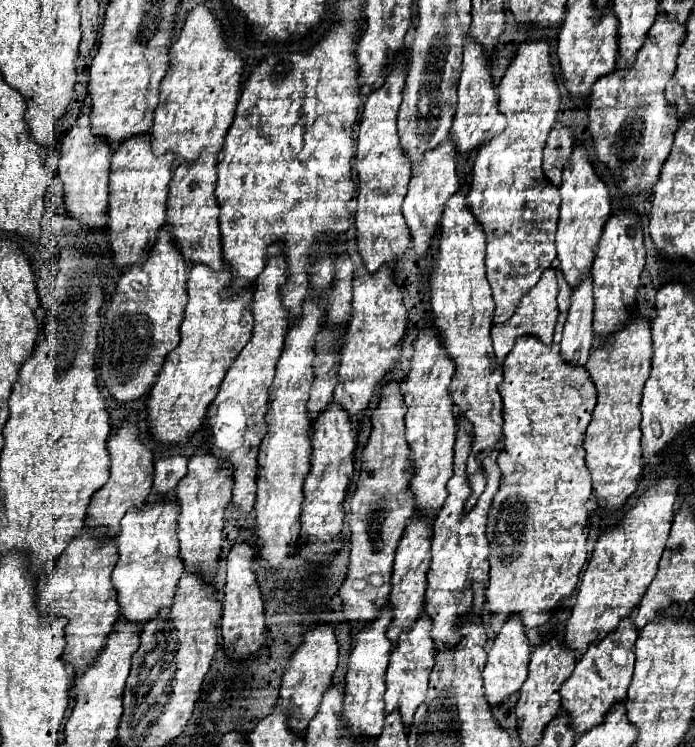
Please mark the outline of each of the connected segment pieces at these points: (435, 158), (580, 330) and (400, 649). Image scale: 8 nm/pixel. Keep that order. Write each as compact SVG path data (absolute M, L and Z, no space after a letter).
M444 142L440 148L430 150L422 156L420 162L412 166L412 180L408 184L408 194L402 204L402 214L406 218L406 226L412 236L414 252L424 258L430 250L430 242L440 228L440 218L444 212L444 204L452 194L460 190L460 182L456 176L456 148L454 142Z
M584 278L584 282L572 290L570 296L570 312L564 324L564 336L560 342L560 354L570 366L586 366L590 348L594 344L592 332L592 278Z
M424 614L416 624L412 626L410 632L404 632L390 652L390 664L386 672L386 712L400 712L402 720L406 726L412 724L412 716L416 708L426 700L426 690L428 690L428 676L434 668L436 652L434 652L434 642L430 638L432 630L432 618Z

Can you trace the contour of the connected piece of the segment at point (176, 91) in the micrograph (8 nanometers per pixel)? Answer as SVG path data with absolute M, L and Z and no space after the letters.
M196 6L190 12L176 44L170 48L170 70L166 72L160 84L160 102L154 114L152 152L156 156L172 152L180 158L180 162L186 162L186 164L194 164L202 150L214 156L220 154L226 132L234 120L234 112L238 106L240 76L242 76L242 58L238 52L226 48L226 38L224 38L220 22L216 20L216 16L210 14L206 6Z

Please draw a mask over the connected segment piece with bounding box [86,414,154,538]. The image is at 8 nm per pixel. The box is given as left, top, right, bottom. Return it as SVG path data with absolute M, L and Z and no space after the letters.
M136 414L128 416L128 422L122 424L122 428L116 432L116 436L110 436L108 440L108 454L110 454L110 478L108 482L92 496L92 502L86 510L86 526L98 528L106 526L108 538L116 538L120 534L120 520L130 508L142 506L150 494L152 478L154 478L154 456L150 448L144 446L144 442L138 438L136 428Z

